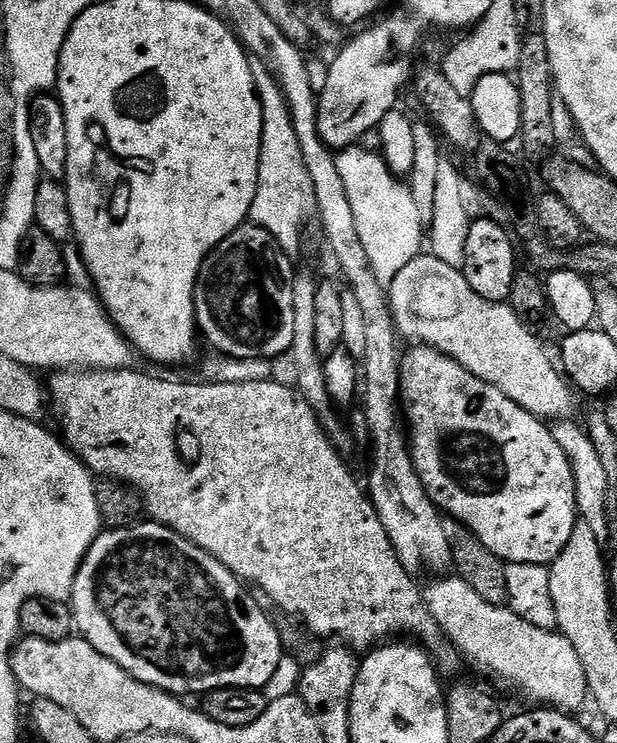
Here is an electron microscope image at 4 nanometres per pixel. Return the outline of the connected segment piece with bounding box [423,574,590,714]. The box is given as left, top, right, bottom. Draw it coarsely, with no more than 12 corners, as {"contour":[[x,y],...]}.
{"contour":[[455,574],[424,601],[449,644],[533,705],[589,699],[578,650]]}

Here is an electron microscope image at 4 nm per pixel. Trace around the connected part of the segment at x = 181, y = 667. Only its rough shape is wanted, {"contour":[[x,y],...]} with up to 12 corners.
{"contour":[[164,524],[101,531],[75,631],[164,692],[263,690],[281,629]]}

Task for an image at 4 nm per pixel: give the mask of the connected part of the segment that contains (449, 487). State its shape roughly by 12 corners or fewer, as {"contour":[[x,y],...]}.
{"contour":[[438,349],[400,358],[412,461],[502,562],[578,523],[551,427]]}

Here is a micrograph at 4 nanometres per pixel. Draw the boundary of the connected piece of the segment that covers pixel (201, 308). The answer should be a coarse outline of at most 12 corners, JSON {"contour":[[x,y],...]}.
{"contour":[[245,222],[202,262],[196,326],[219,355],[294,342],[293,257]]}

